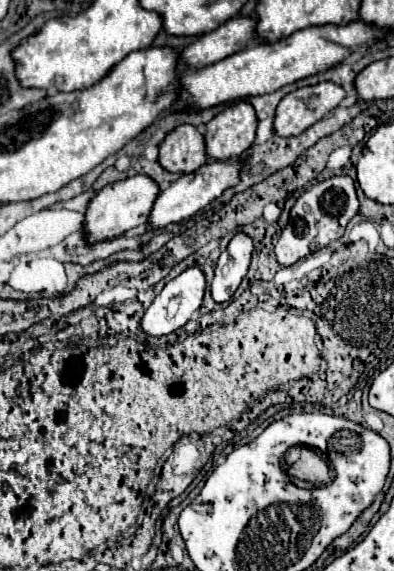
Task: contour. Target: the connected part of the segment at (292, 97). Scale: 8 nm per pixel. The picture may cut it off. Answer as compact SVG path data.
M330 81L290 91L276 107L274 133L280 137L304 133L310 125L326 117L334 107L338 107L344 97L344 89Z

